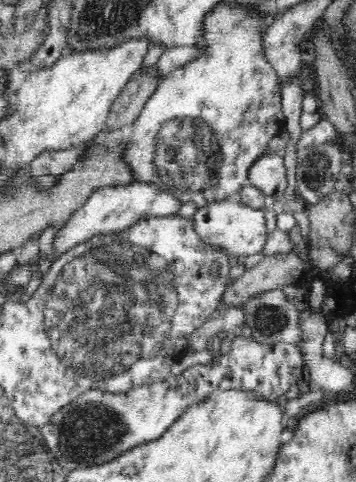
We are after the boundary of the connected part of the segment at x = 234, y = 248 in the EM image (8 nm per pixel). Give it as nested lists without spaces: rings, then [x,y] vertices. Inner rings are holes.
[[[238,195],[226,198],[224,201],[211,202],[207,206],[202,205],[198,213],[193,216],[193,221],[196,232],[202,236],[204,242],[220,244],[225,253],[236,258],[259,254],[264,250],[268,237],[266,213],[262,208],[244,204]]]

